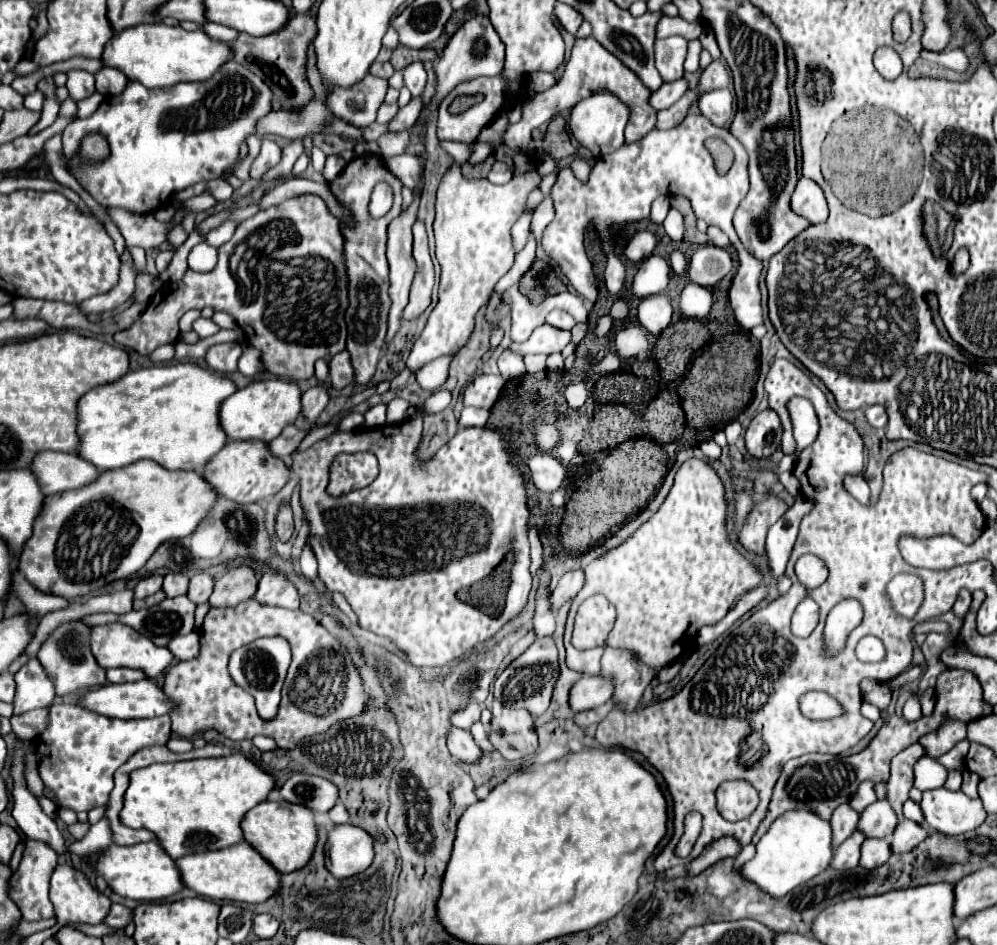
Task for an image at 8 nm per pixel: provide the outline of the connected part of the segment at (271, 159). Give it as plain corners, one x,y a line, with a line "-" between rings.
264,138
262,140
262,150
260,154
256,156
256,160
252,162
252,168
250,168
250,178
262,178
272,166
276,166
282,158
282,148
270,140
270,138

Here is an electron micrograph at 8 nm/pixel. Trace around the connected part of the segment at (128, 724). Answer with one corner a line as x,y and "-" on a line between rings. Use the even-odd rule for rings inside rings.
54,702
48,726
40,734
36,750
38,772
44,786
54,794
60,808
74,812
104,806
114,786
114,772
140,748
166,744
170,738
170,716
120,720
96,714
70,702

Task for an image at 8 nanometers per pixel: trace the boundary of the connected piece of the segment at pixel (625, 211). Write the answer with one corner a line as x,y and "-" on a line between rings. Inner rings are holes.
702,114
698,116
686,116
682,124
670,130
652,130
642,140
624,144
620,150
600,156
590,172
590,180
582,184
574,178
574,174
564,168
558,174
558,180
551,188
550,196
554,202
556,216
544,230
542,247
550,258
560,266
568,282
576,288
576,292
592,302
598,300
598,288
596,288
596,276
592,270
590,260
586,258
584,250
584,228
594,222
594,230
598,232
602,249
606,255
612,254
614,244
620,239
621,228
636,220
644,220
650,216
652,202
662,196
670,194
672,182
676,188
688,190
688,200
692,202
694,214
697,219
702,219
706,224
720,226
732,246
738,252
740,268
736,272
736,278
730,286
730,304
736,314
736,320
742,328
750,330
758,324
764,324
762,320
762,294
760,294
760,274
762,274
762,262
754,258
744,244
740,242
734,226
732,216
744,196
748,194
748,154
744,152
744,146
740,146
740,140
732,136
728,128
714,126
708,118
-
710,136
718,136
728,142
728,146
734,150
734,164
726,174
718,174
716,164
712,160
712,154
704,146
704,140

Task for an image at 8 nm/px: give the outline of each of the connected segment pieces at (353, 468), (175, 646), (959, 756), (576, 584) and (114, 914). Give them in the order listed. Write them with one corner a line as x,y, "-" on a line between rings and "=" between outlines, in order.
372,452
340,454
330,466
328,492
340,496
371,484
379,473
378,460
=
196,632
186,634
186,636
176,636
170,644
168,650
176,656
176,660
192,660
198,658
200,654
200,638
=
962,740
962,742
958,742
948,754
942,754
942,756
938,758
938,762
940,762
948,772
962,772
962,770
964,770
962,762
964,762
964,756
966,756
968,748
970,748
970,742
968,742
968,740
=
574,570
565,573
554,592
550,594
550,604
552,610
558,610
566,600
578,594
578,590
584,586
584,570
=
112,904
108,918
104,918
104,924
108,924
110,928
124,928
130,920
132,920
132,910
128,910
120,904

